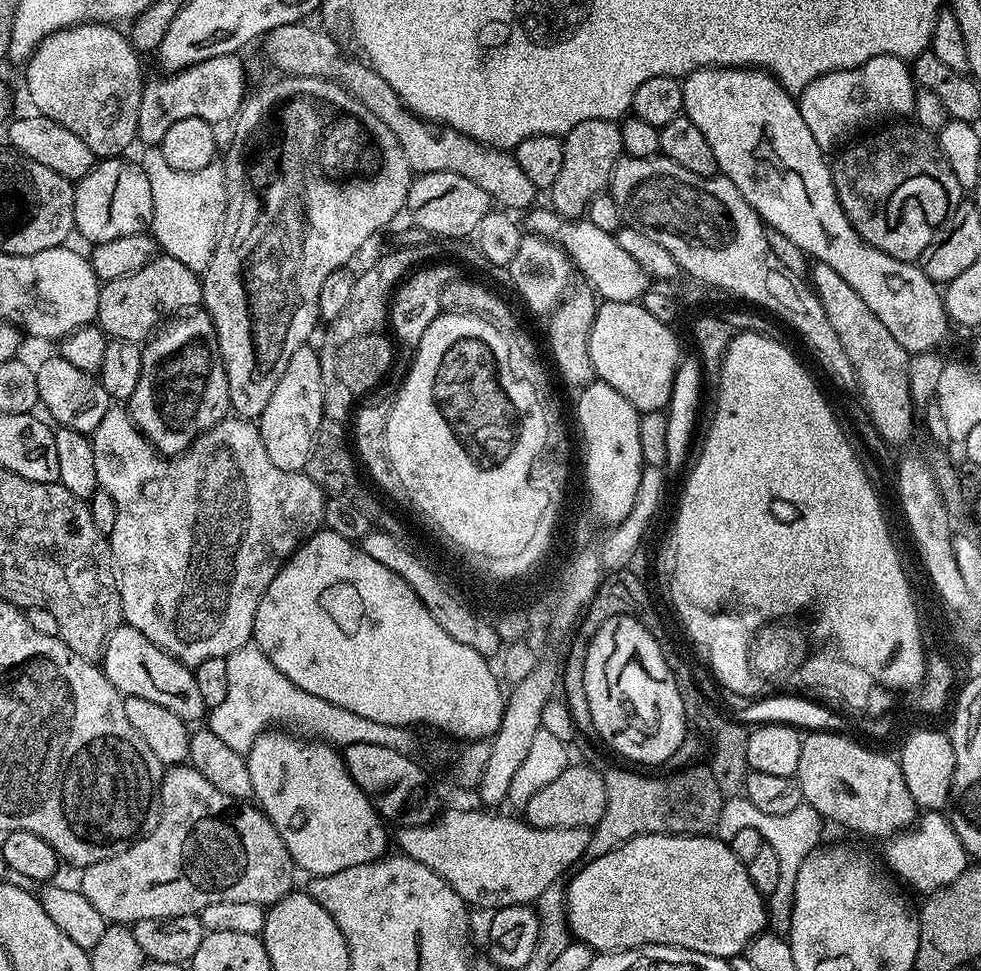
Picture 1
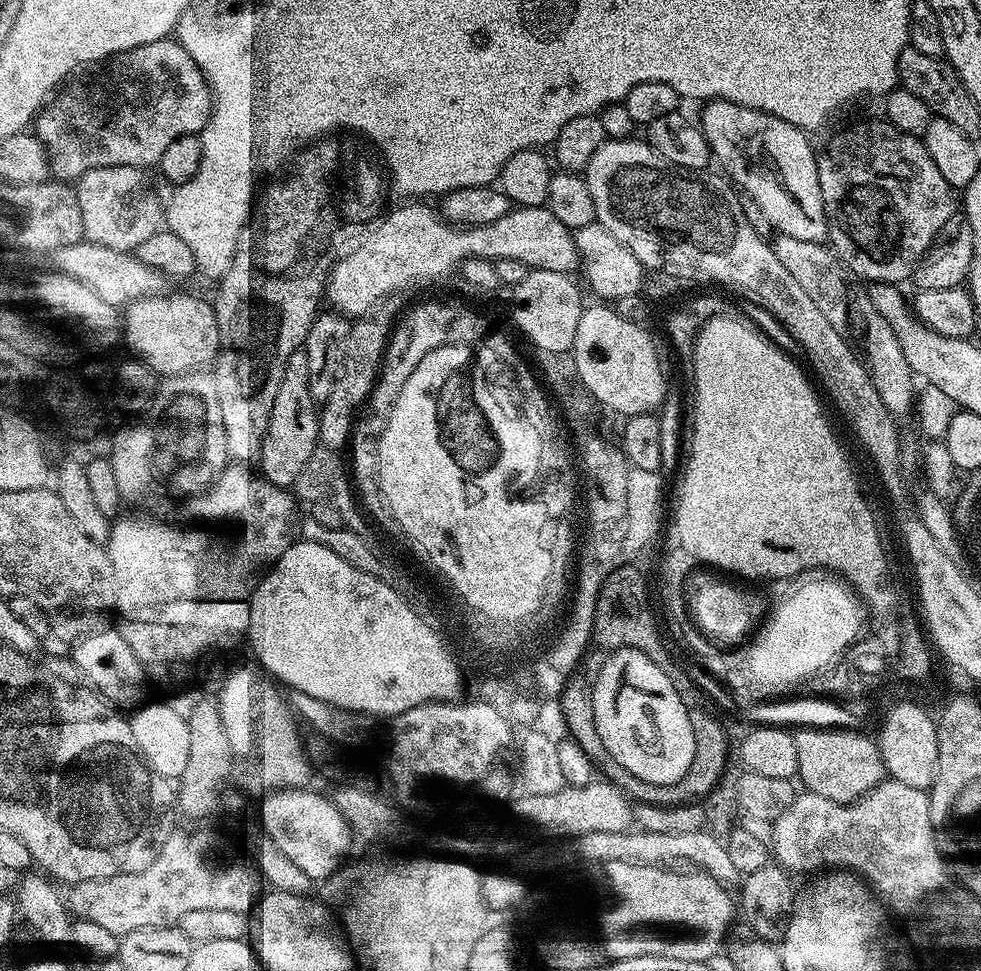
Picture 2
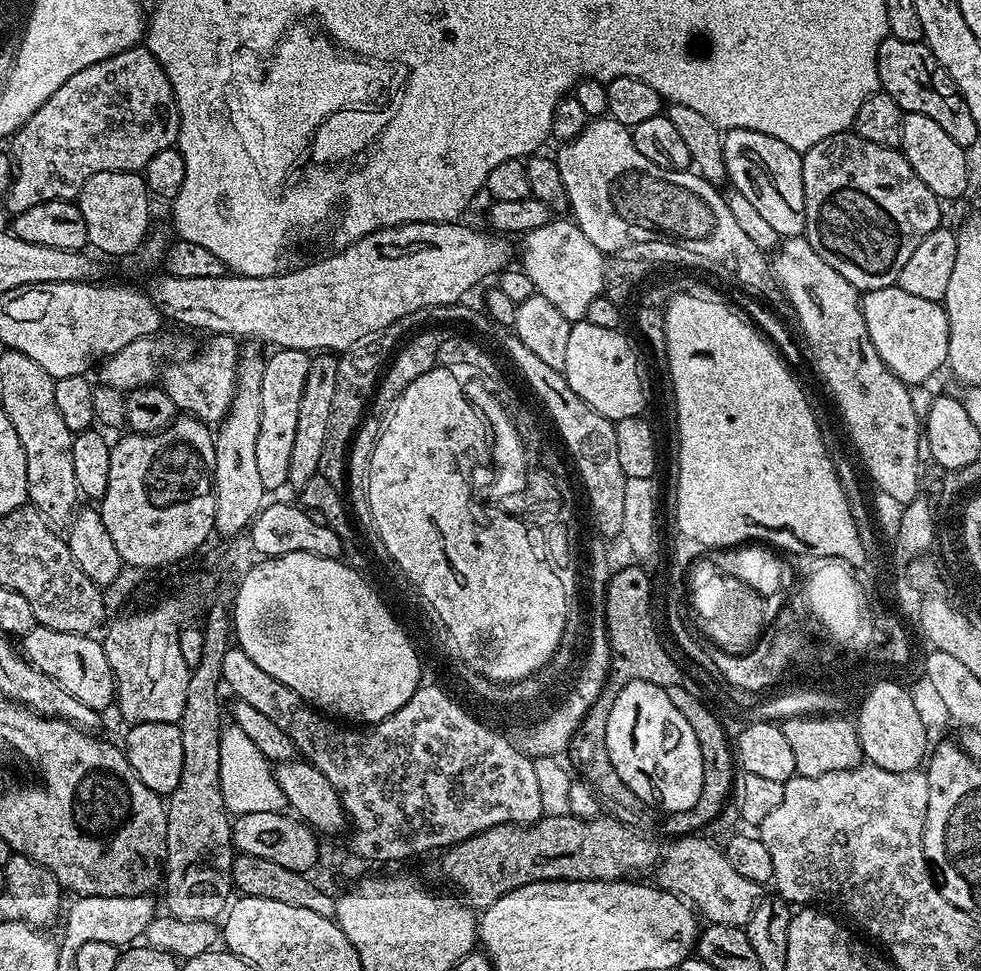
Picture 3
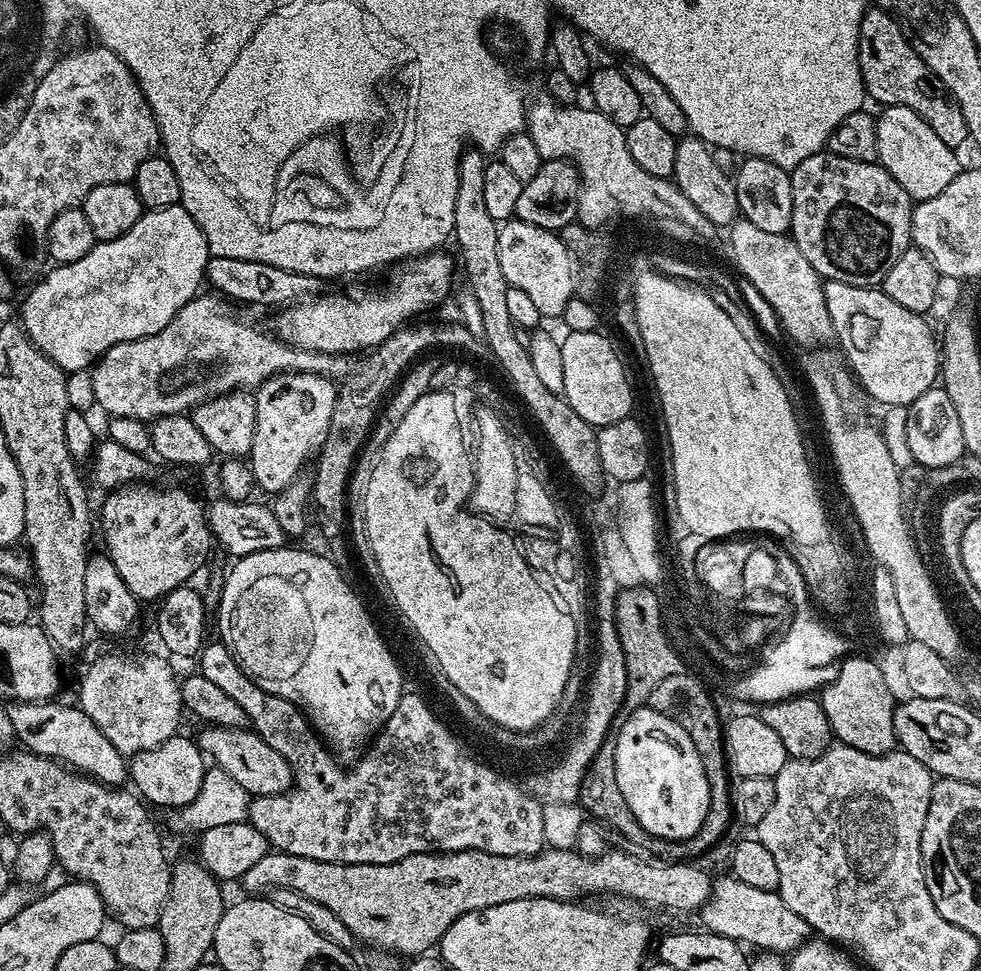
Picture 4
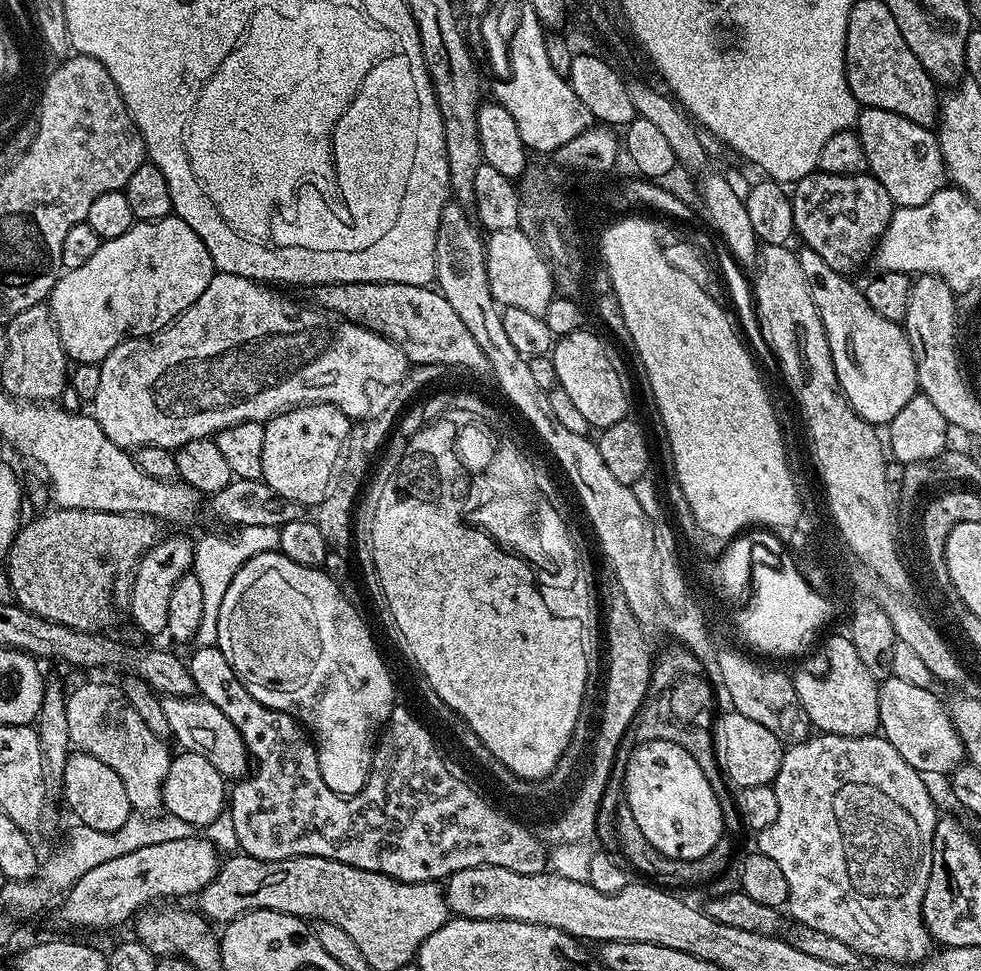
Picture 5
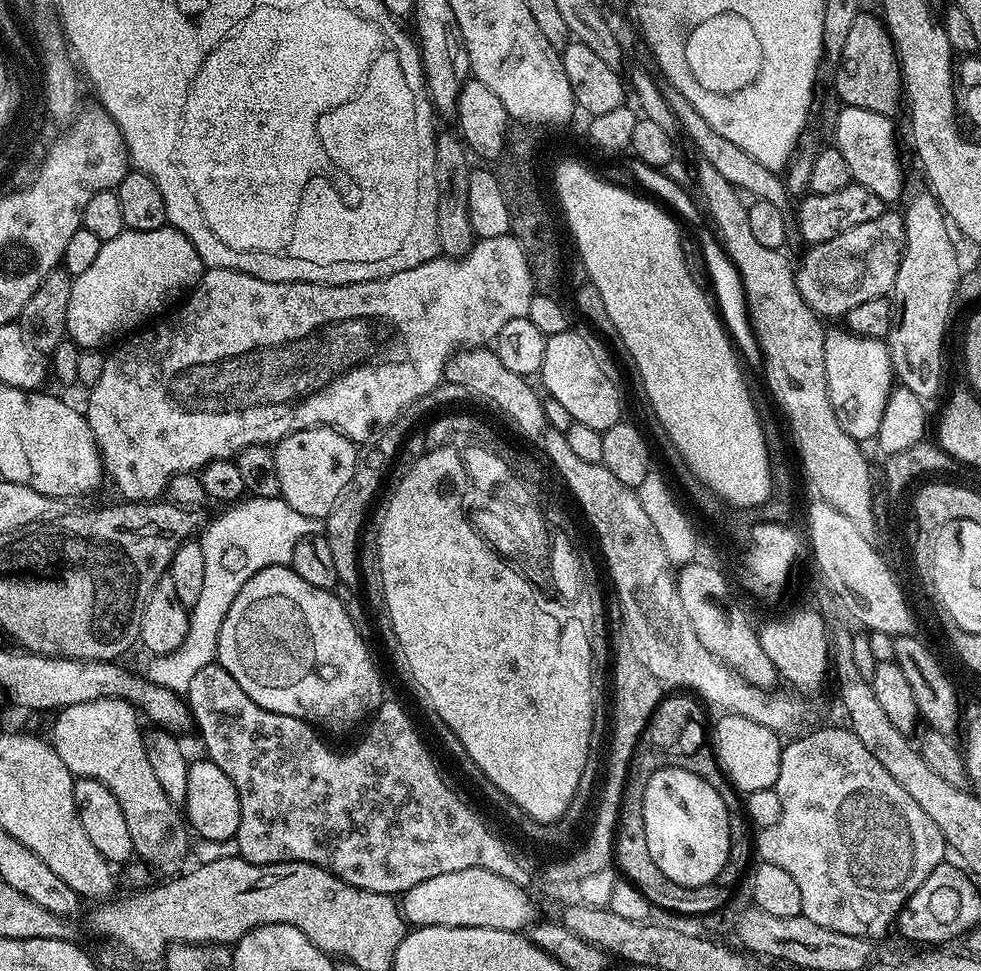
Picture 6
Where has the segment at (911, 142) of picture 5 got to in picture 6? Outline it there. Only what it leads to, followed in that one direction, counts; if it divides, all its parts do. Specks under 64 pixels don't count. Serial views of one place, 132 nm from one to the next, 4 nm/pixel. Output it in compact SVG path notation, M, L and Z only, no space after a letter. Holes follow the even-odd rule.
M861 108L839 109L836 116L836 140L834 147L846 158L846 166L850 166L850 174L855 183L866 186L885 205L892 206L904 192L904 172L900 169L900 152L896 149L896 128L889 117L882 112L862 110Z

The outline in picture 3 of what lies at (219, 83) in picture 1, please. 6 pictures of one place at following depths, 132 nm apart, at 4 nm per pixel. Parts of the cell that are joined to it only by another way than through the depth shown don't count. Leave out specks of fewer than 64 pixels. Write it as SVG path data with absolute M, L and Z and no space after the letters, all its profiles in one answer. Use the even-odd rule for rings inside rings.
M137 46L107 56L102 62L86 66L86 70L78 70L78 74L66 78L11 137L14 179L6 197L9 213L25 212L30 206L51 200L75 201L84 183L99 172L140 172L158 150L173 147L179 134L180 111L176 95L153 52Z

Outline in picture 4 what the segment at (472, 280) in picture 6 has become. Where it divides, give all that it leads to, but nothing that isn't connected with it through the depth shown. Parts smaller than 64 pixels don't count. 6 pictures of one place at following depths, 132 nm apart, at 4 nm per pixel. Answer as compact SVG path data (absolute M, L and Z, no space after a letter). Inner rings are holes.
M518 219L505 220L499 225L498 262L506 274L509 288L526 290L526 295L538 306L541 317L563 317L566 302L570 302L578 283L577 273L572 272L573 253L568 251L557 233L530 226ZM197 294L193 300L186 302L186 306L182 306L182 310L178 310L178 314L174 314L174 318L170 322L170 326L166 326L162 330L158 330L158 334L150 334L146 338L138 338L137 340L127 340L118 346L114 346L110 350L106 350L106 354L96 361L91 369L94 378L94 398L96 399L96 408L99 411L108 412L109 417L118 417L136 419L145 422L151 422L162 418L163 416L178 416L181 414L191 413L192 409L199 404L205 404L207 400L215 400L219 397L228 395L229 392L237 390L255 390L269 380L272 376L276 376L279 372L316 372L319 374L327 373L330 364L329 357L323 356L321 352L303 352L301 348L293 348L292 345L285 343L275 335L263 332L260 328L255 328L252 324L247 324L242 317L236 316L237 309L225 297L219 294L211 294L212 296L204 296L205 294Z

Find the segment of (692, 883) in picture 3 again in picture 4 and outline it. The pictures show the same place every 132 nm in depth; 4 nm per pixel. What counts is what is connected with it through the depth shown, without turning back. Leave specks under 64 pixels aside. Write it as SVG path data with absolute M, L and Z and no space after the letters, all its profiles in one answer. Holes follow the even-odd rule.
M731 874L715 877L712 896L700 909L698 919L709 932L722 934L722 938L730 938L744 946L753 944L756 950L767 952L794 953L814 936L806 918L794 914L794 910L782 902L779 891L746 886L746 882L738 882L738 878Z

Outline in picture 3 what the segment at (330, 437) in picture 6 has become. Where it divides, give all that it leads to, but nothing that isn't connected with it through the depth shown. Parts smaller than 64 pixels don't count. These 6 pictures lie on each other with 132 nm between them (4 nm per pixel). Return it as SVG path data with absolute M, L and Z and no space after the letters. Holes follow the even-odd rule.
M277 348L264 362L262 372L262 422L258 426L257 461L258 474L262 477L265 493L272 494L288 484L290 449L294 447L294 430L298 427L298 406L302 406L302 392L306 390L307 375L310 374L312 356L302 350Z

